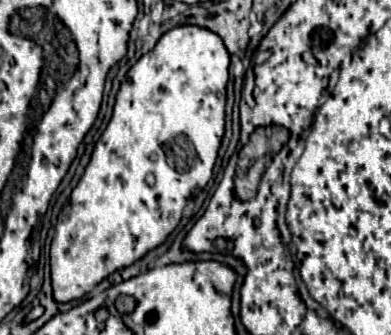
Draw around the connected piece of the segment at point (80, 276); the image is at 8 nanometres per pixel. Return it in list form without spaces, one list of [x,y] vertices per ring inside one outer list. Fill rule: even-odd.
[[[176,26],[170,32],[164,32],[160,36],[160,40],[156,42],[154,50],[150,54],[144,54],[126,74],[126,80],[120,84],[120,90],[116,94],[116,102],[114,102],[114,112],[112,118],[106,126],[106,130],[102,132],[100,140],[94,146],[94,152],[90,156],[90,162],[78,182],[78,186],[72,190],[70,194],[70,214],[60,220],[56,224],[56,234],[52,240],[52,248],[50,248],[50,270],[52,270],[52,288],[54,288],[54,298],[58,302],[70,302],[74,298],[82,298],[84,294],[88,294],[98,282],[102,282],[106,276],[110,276],[114,270],[126,268],[132,262],[136,262],[138,258],[142,258],[148,250],[156,248],[158,244],[162,244],[166,240],[166,236],[176,228],[176,224],[182,218],[182,210],[186,208],[190,196],[194,190],[200,190],[208,184],[210,176],[212,176],[212,168],[218,156],[218,148],[220,148],[220,140],[224,134],[224,100],[216,98],[216,92],[224,92],[226,82],[228,82],[228,64],[230,64],[230,56],[226,52],[226,46],[222,44],[222,38],[214,32],[210,32],[208,28],[200,28],[200,26]]]

